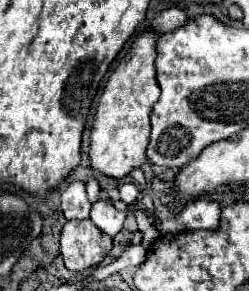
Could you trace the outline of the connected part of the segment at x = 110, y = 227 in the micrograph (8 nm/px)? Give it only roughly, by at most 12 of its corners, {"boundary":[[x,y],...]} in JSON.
{"boundary":[[108,193],[92,203],[90,219],[106,235],[114,237],[126,219]]}

